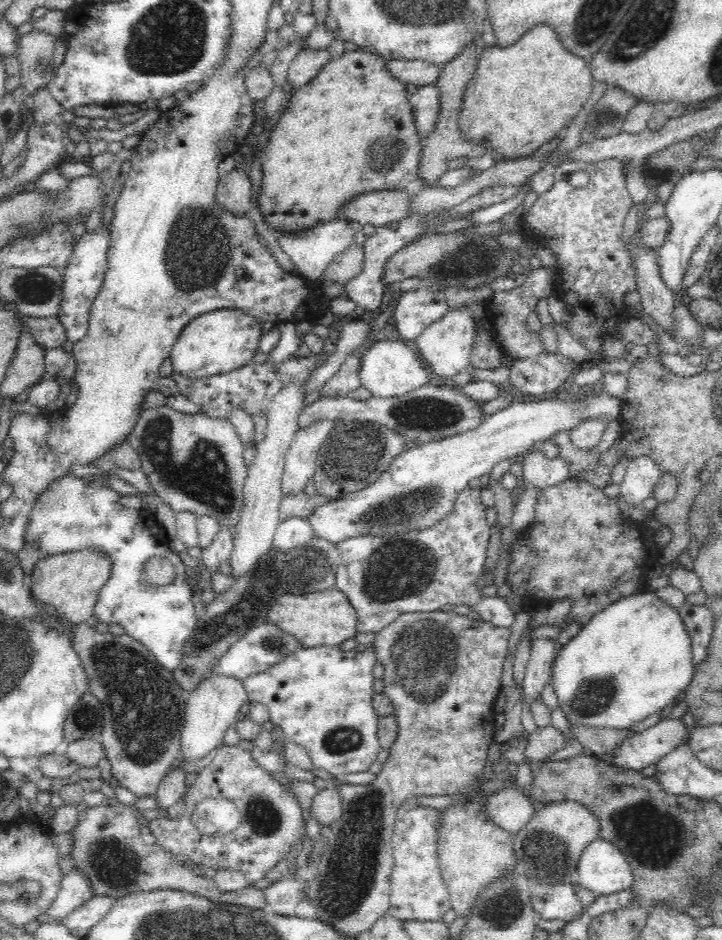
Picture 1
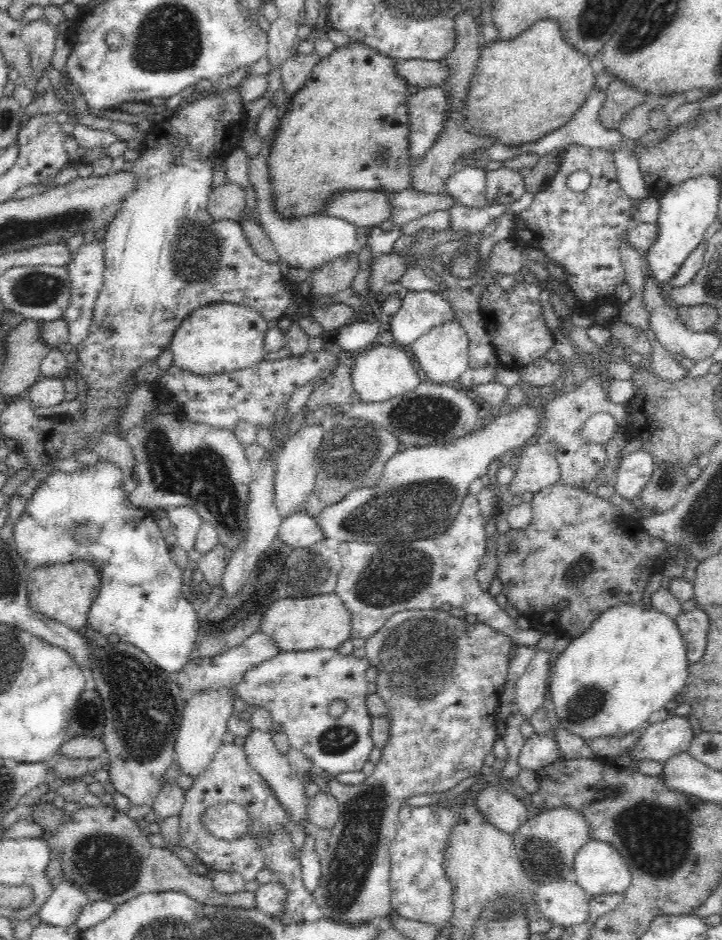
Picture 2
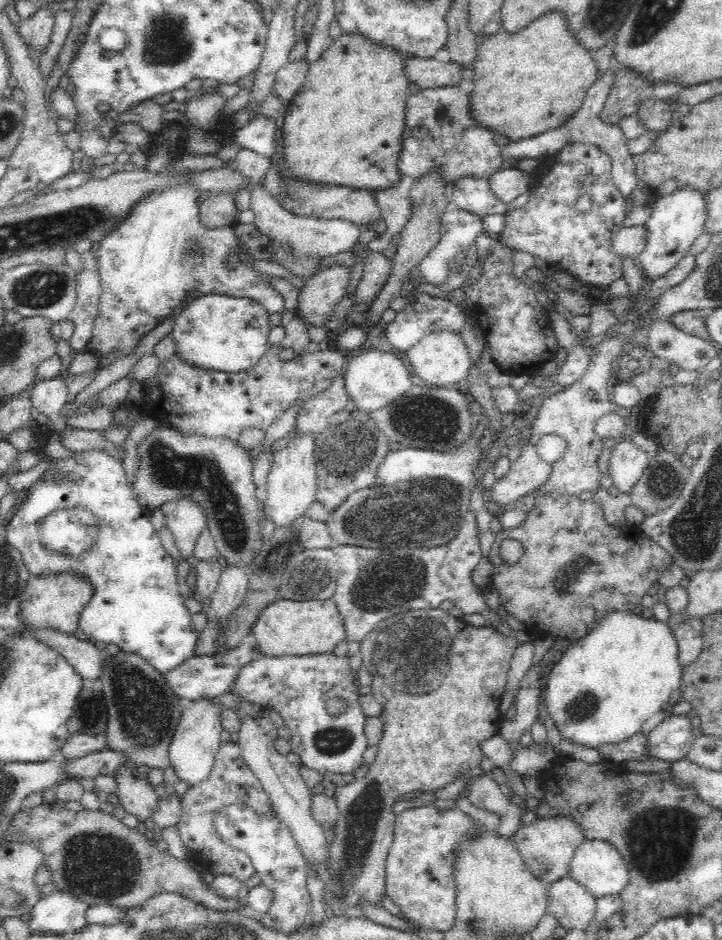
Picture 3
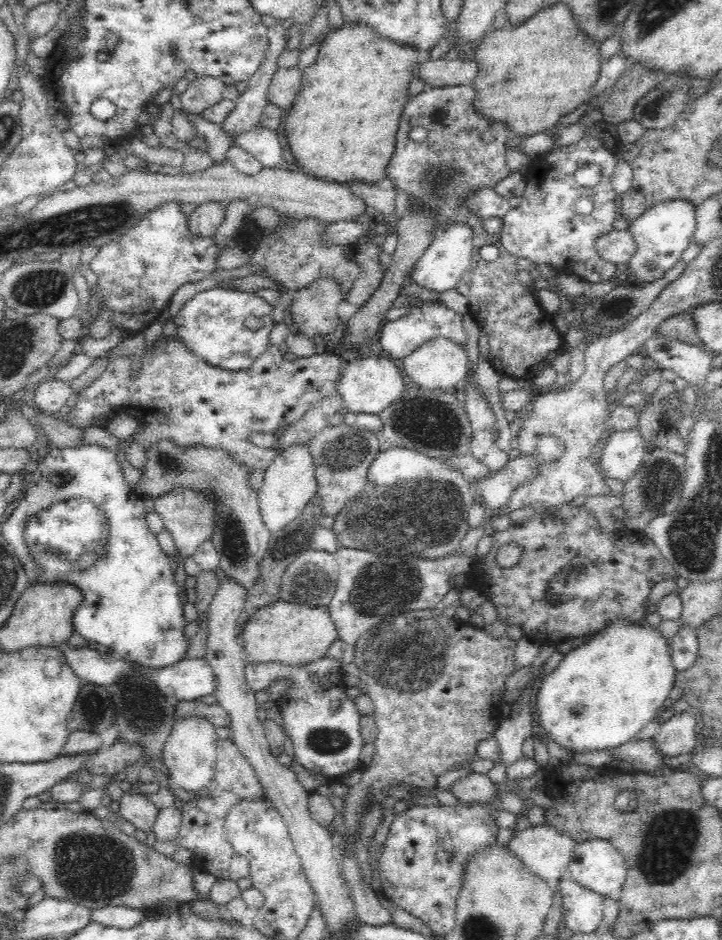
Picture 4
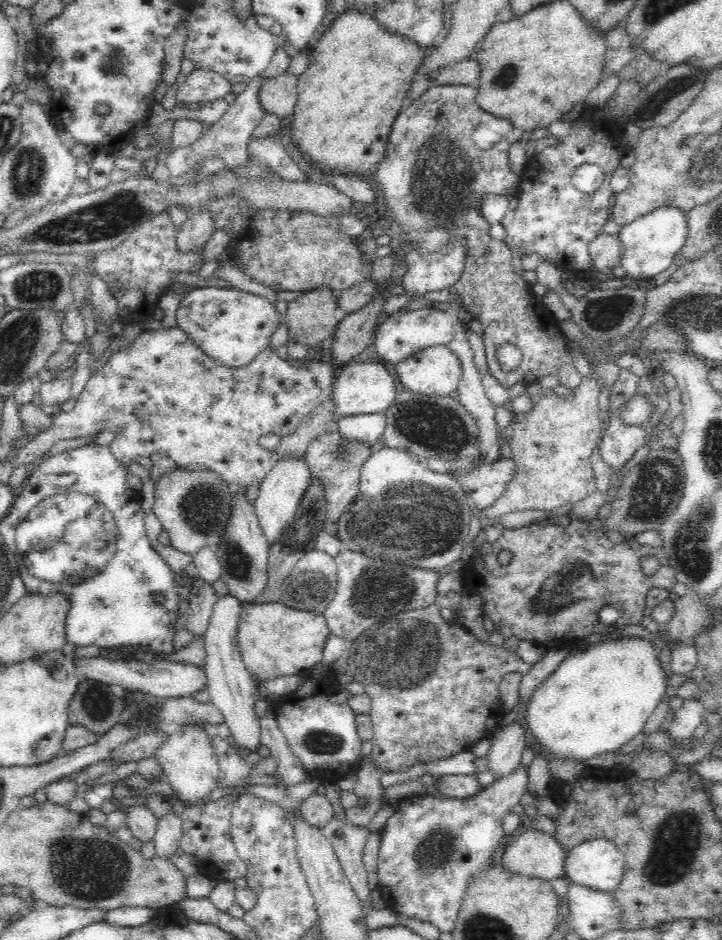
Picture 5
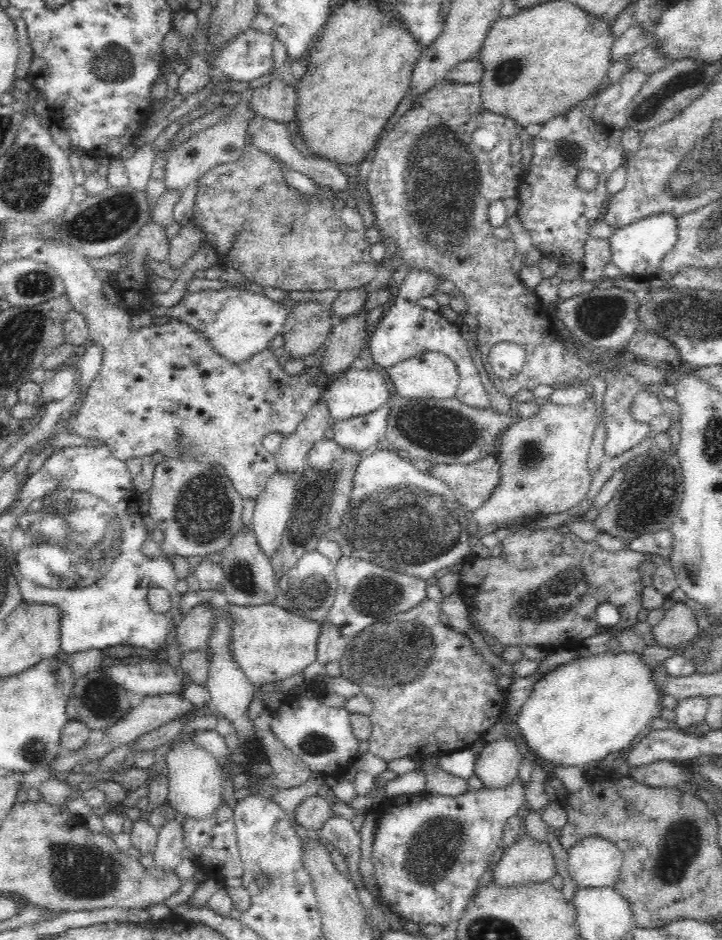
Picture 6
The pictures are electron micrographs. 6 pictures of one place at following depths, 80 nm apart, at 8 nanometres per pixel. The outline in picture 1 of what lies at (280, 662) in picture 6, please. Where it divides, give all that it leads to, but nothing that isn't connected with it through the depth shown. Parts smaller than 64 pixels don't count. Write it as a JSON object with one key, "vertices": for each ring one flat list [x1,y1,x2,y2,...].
{"vertices":[[326,589,311,593,293,595,282,592,268,612,266,622,280,627,284,633,292,635,302,648,317,646,339,646,342,641,356,635,357,615,348,603,346,595,338,589]]}

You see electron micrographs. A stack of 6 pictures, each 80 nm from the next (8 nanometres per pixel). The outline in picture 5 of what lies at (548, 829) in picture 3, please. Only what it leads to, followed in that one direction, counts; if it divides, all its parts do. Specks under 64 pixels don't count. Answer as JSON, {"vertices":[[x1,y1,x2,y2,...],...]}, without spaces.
{"vertices":[[525,827,505,848,502,866,515,876,552,881,564,875,567,852,546,832]]}

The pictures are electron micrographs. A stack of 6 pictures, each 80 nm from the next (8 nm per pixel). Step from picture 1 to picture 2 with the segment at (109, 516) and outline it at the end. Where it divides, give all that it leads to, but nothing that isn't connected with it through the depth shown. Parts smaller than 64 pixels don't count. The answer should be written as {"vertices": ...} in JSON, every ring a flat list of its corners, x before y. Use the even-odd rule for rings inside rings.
{"vertices":[[99,457,94,465,84,465,82,470,76,470,72,473,60,472,60,470,53,471,44,483,41,483,36,488,34,494,30,497,24,512,18,516,18,522,14,524,14,532,12,532,12,539,14,539,14,547,18,554,24,559,28,570,34,570,42,565,61,565,66,563,73,563,74,561,90,561,100,575,100,590,98,596,92,600,88,617,86,618,86,628,90,627,102,636,108,638,111,634,118,636,120,641,130,644,133,647,140,649,143,653,148,655,152,663,160,670,174,675,186,662,191,660,192,647,200,627,195,614,195,607,190,605,186,598,182,596,181,586,183,585,182,571,176,567,174,560,170,558,170,548,166,545,157,523,144,524,144,522,152,522,153,511,150,509,140,509,134,506,129,499,129,493,123,489,123,483,126,480,126,470,120,469,114,462,110,462,104,458],[66,530,73,530,73,535,70,537]]}

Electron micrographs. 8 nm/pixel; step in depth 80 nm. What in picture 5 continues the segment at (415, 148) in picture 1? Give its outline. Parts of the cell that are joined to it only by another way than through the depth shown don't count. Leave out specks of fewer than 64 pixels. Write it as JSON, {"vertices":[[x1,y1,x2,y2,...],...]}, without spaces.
{"vertices":[[347,7,342,13,330,16,308,50,308,66,298,76,298,100,292,117,287,121,292,127,293,144,308,162,320,168,323,166,325,170,331,168,344,175,354,172,372,175,368,170,376,167,384,156,384,142,394,119,406,104,406,92,424,59,426,48,386,30,364,9]]}

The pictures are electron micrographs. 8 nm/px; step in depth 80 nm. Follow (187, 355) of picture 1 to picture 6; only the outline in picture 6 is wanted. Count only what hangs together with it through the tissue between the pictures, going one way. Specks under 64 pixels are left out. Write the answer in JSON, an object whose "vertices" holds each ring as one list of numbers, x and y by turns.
{"vertices":[[226,287,223,290,186,293,168,312,170,317,189,324,194,331,206,334,218,355,224,356,230,363,244,363,257,352,269,349,270,342,283,333,289,307,270,299,263,292]]}

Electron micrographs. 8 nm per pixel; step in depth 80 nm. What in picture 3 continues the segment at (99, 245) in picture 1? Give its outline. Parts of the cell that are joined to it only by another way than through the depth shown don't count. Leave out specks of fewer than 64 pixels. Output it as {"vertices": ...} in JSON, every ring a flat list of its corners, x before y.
{"vertices":[[92,251,81,257,84,271,77,275,77,303,69,314,75,324,74,336,70,338,72,349,87,349,93,336,94,323,98,316,98,305,101,298,101,284,98,278,98,261]]}

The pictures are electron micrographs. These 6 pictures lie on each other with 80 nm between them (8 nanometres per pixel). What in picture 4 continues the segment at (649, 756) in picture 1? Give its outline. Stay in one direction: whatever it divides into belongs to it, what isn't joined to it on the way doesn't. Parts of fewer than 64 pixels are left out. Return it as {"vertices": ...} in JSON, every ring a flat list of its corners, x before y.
{"vertices":[[690,707,683,711,671,711,660,723,652,739,658,745,664,757,680,756,680,754,693,750,693,747,697,744,696,738,698,738,694,731,694,728,696,728,695,712,696,710]]}

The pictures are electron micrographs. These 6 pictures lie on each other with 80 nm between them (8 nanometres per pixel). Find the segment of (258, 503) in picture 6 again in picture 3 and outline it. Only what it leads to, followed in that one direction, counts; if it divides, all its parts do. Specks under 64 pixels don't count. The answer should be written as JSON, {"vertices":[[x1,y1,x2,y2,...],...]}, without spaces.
{"vertices":[[298,434,285,448,273,453,268,481,265,485,266,496,261,501,261,511,266,521,276,527,286,527,299,516,305,515,317,491,317,471,313,457,314,435]]}

